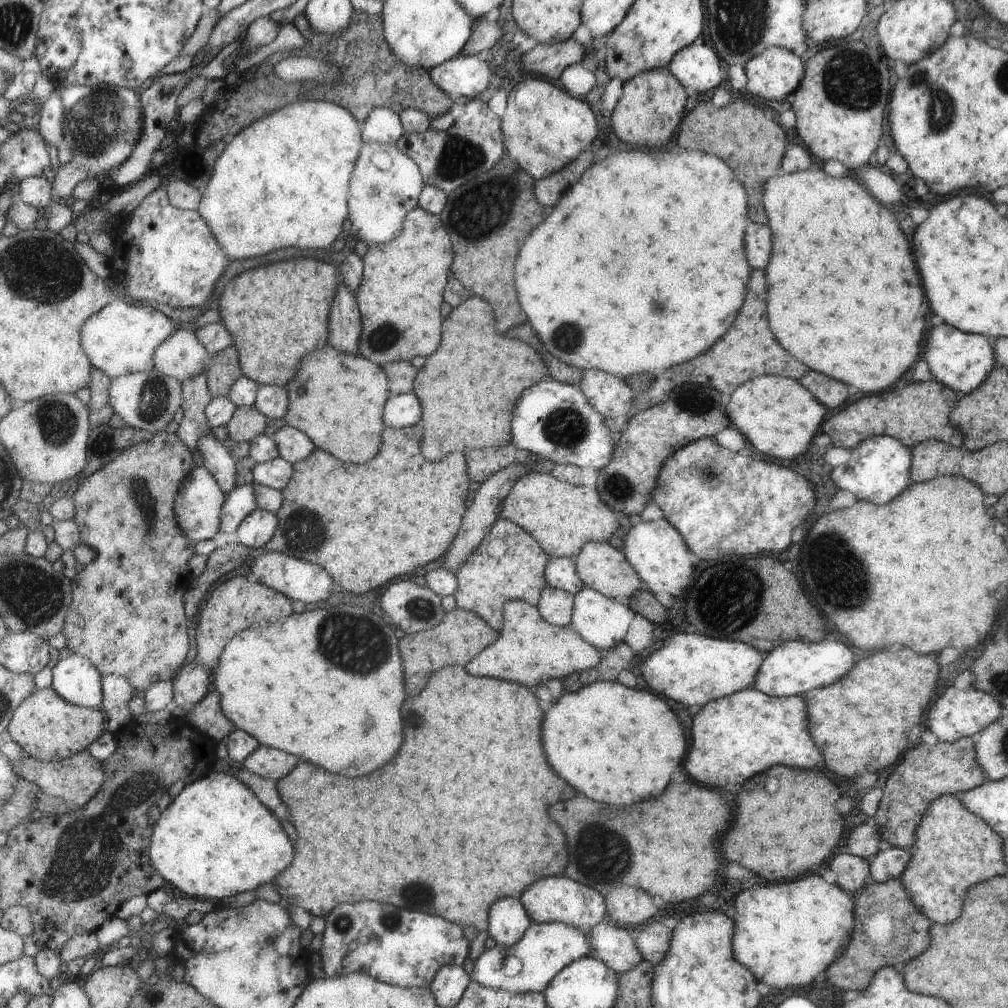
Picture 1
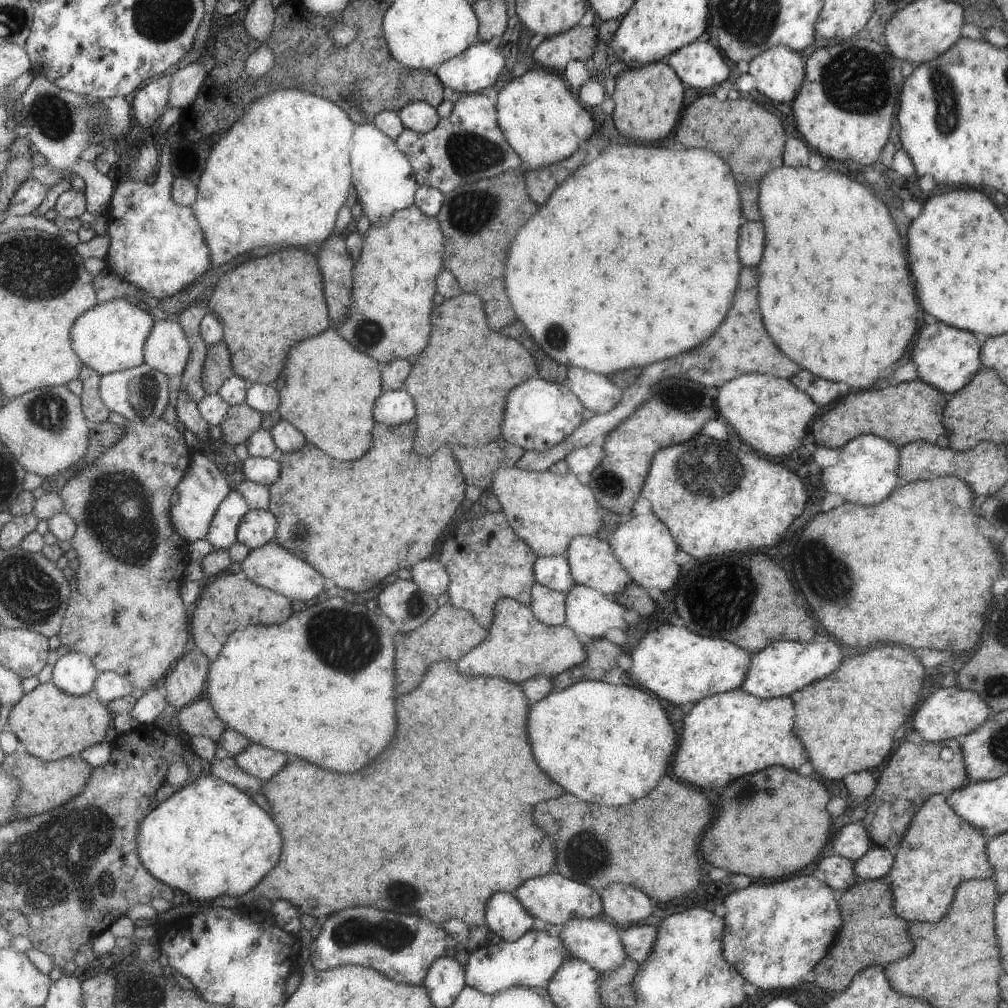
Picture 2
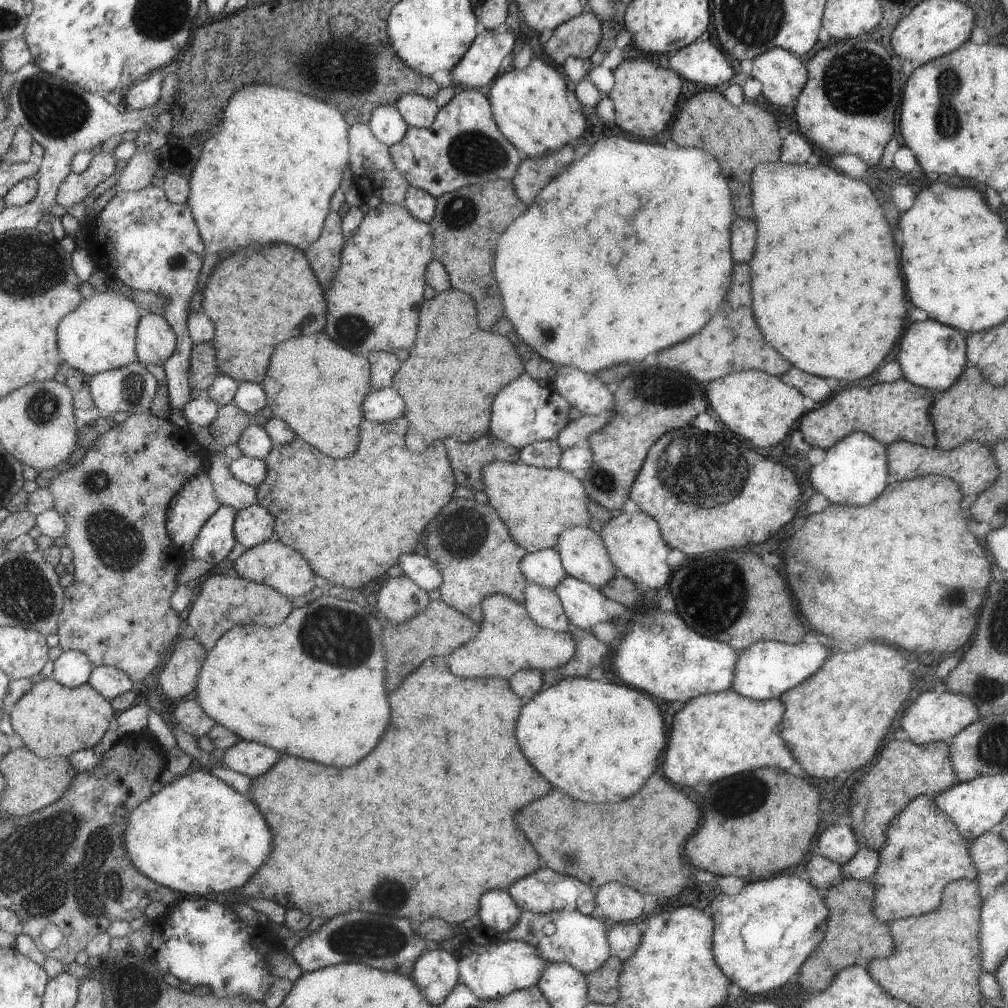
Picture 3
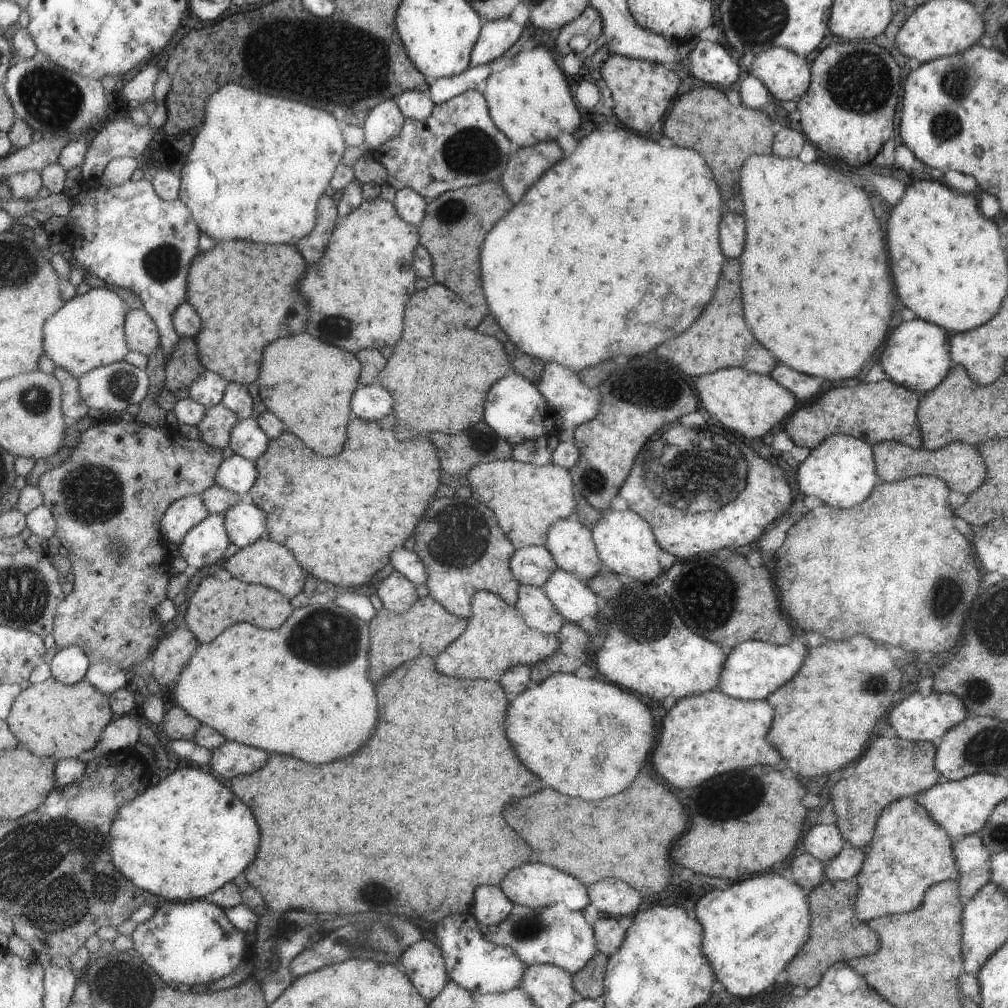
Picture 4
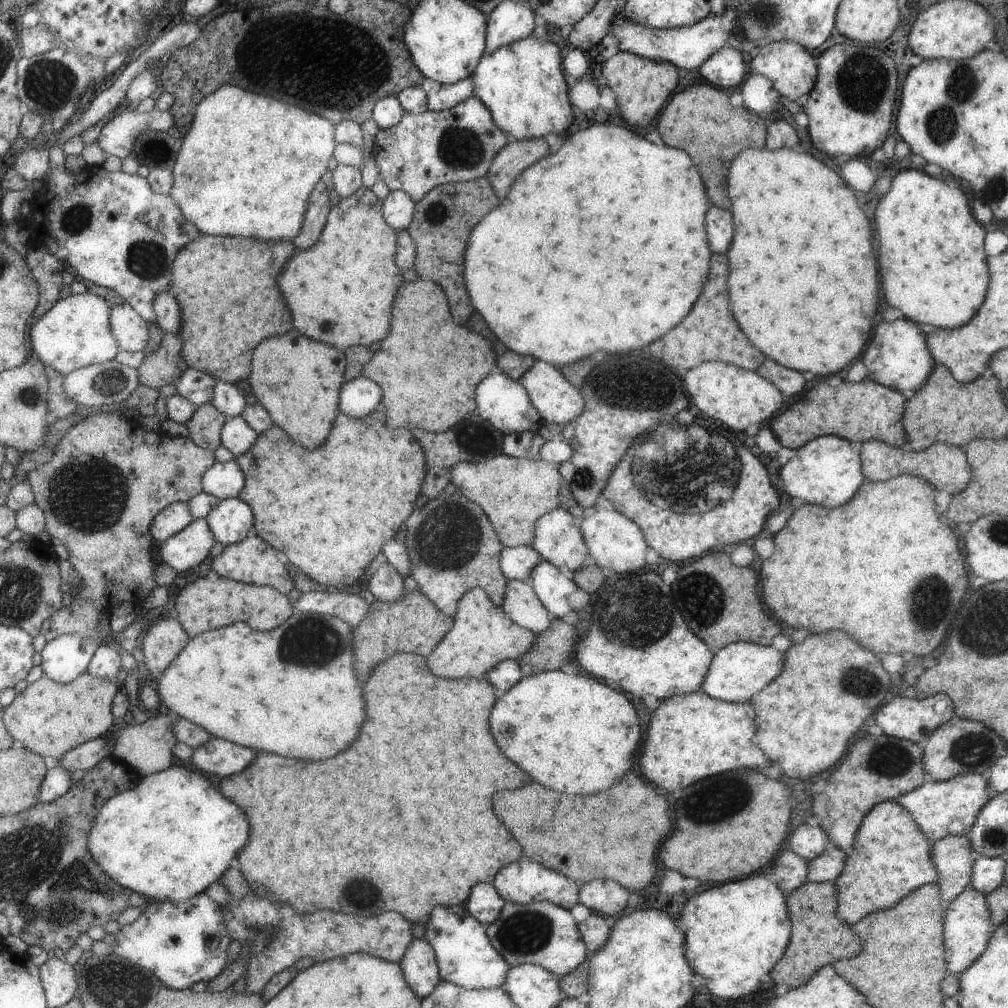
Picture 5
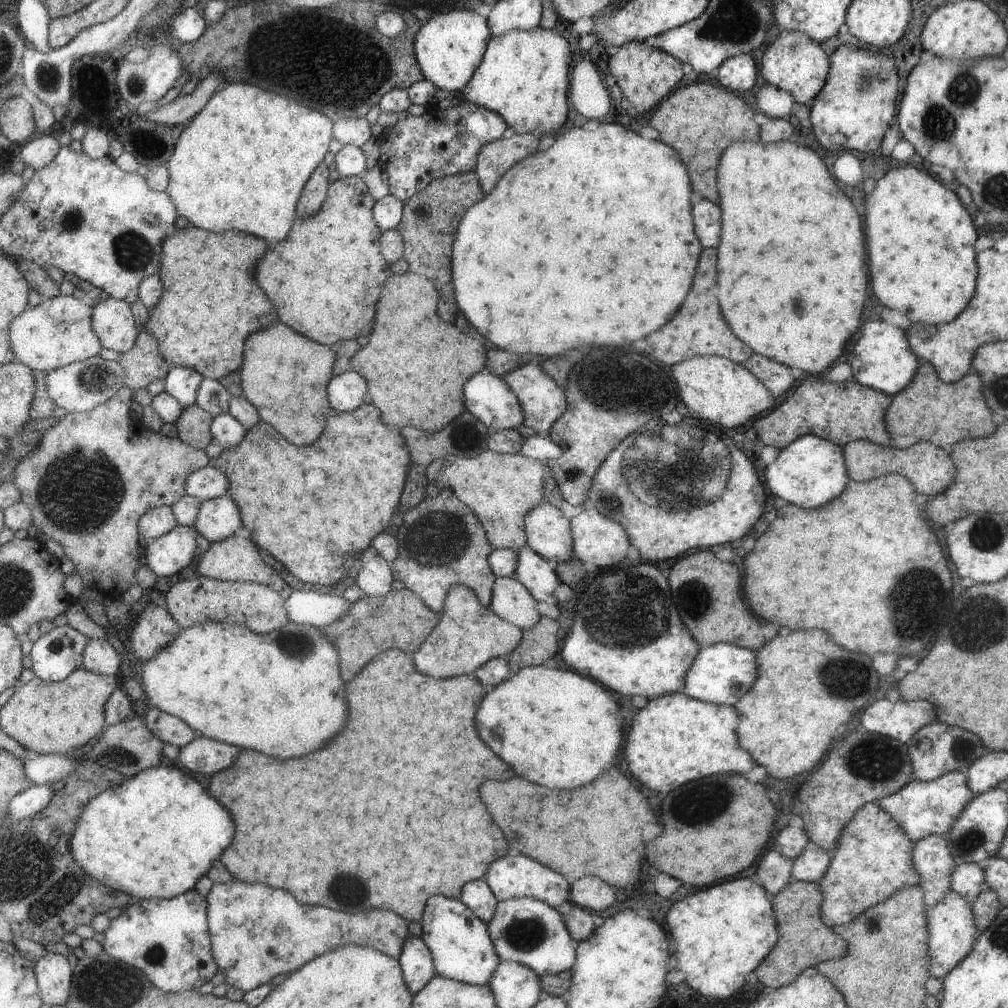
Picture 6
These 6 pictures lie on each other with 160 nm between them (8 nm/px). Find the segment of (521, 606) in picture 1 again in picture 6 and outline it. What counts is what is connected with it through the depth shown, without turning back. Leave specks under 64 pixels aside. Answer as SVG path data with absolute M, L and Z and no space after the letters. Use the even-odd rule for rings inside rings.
M465 585L450 588L441 616L441 622L415 654L417 670L435 678L471 675L491 659L509 657L524 637L524 629L503 620Z

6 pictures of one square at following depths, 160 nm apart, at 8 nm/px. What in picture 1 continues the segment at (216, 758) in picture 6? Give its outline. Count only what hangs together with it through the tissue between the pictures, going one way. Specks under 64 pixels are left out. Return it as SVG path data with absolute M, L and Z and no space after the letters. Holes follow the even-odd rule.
M261 745L249 758L244 760L242 766L253 774L279 782L293 772L299 763L301 763L299 758L294 754Z

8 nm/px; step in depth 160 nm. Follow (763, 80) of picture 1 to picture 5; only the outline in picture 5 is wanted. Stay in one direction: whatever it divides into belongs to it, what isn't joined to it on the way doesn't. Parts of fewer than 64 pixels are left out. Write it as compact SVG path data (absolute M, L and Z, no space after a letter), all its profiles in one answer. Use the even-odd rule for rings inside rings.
M791 41L761 44L757 55L750 60L750 72L768 78L773 88L787 100L796 102L803 100L816 84L817 58L811 56L811 52L805 50L800 44Z

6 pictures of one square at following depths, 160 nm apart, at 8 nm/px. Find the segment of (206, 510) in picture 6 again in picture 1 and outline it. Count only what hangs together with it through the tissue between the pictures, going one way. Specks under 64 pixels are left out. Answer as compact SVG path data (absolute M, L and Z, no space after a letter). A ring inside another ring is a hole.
M258 508L252 512L237 530L239 542L252 549L259 549L276 535L280 517L277 513Z

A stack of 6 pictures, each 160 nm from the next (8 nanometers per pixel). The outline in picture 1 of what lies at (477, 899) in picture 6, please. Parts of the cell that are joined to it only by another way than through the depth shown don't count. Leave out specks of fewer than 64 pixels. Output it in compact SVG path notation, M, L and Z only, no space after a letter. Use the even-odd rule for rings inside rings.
M505 897L492 904L489 935L497 944L517 944L531 926L531 917L521 899Z

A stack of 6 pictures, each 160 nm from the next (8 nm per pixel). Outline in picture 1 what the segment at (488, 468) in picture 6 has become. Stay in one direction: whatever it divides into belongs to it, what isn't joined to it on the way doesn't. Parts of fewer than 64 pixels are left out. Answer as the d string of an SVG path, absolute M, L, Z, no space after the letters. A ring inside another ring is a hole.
M529 472L518 478L511 494L504 500L504 509L499 513L501 519L509 519L530 532L533 540L540 544L549 557L576 557L585 543L592 541L607 542L607 538L619 528L619 518L625 514L610 509L601 500L595 486L572 485L557 480L549 473Z

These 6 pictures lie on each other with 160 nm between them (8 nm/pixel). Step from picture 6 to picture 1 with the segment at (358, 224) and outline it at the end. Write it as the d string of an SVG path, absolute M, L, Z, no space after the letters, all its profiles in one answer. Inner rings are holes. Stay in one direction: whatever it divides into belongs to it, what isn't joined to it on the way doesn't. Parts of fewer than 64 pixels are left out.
M415 207L405 219L401 236L385 244L368 247L364 255L364 277L357 292L364 327L361 354L385 366L415 356L431 356L441 346L443 292L452 276L456 252L441 216Z

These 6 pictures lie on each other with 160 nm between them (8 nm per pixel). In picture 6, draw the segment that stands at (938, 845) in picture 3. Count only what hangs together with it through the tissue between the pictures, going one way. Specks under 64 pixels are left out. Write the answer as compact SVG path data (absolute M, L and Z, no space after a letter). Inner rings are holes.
M877 802L865 803L840 832L838 847L816 883L823 893L820 919L829 927L847 924L869 907L888 899L893 892L917 885L920 875L912 865L913 847L915 842L909 840L888 812Z

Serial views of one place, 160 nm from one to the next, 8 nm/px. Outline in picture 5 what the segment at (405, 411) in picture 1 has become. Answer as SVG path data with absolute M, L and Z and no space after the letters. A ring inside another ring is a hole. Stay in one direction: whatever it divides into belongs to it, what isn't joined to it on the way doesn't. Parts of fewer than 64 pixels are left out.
M361 376L347 381L340 394L340 406L343 412L363 418L371 414L383 400L383 390L374 380Z

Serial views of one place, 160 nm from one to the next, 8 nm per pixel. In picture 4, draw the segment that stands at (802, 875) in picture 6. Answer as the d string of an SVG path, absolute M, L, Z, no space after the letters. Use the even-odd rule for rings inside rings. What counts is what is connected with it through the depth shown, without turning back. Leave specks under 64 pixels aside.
M845 846L839 855L834 856L824 865L824 878L830 881L853 880L866 859L862 849Z

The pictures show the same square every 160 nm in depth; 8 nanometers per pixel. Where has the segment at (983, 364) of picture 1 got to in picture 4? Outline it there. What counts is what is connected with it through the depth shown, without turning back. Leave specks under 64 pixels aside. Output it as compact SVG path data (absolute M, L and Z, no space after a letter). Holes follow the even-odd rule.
M915 318L908 321L897 320L893 332L889 332L887 343L882 348L879 364L889 376L889 380L913 392L924 395L935 388L951 370L953 364L949 356L947 336L940 326Z

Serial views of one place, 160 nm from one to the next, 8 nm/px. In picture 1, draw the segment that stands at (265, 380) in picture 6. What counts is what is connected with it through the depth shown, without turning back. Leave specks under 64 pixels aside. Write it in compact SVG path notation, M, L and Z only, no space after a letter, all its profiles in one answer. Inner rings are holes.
M329 345L325 350L311 352L286 388L290 396L286 422L305 431L317 448L351 464L365 464L379 454L385 430L385 405L392 395L383 366L362 354L344 353Z

